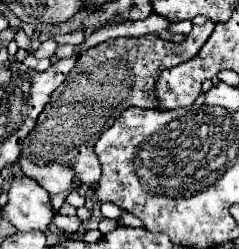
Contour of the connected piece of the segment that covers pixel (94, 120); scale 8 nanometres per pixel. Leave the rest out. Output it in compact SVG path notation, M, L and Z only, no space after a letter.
M207 21L205 25L193 25L193 31L183 43L163 41L157 35L143 37L117 37L105 41L97 47L87 49L77 65L71 69L63 85L51 95L51 101L43 109L33 127L31 135L23 141L21 155L35 157L35 163L63 163L75 171L75 177L81 183L93 185L101 177L101 163L95 157L93 145L99 135L111 127L115 117L127 107L155 107L155 83L163 69L175 67L183 61L193 59L203 43L213 33L215 23Z

